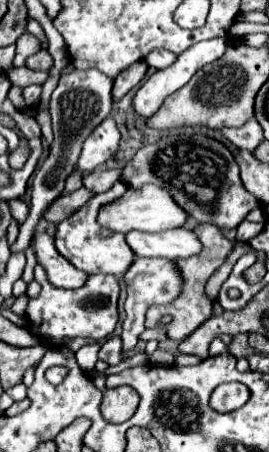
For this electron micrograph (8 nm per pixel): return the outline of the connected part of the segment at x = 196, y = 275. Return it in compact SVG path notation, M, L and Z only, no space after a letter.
M197 225L195 229L195 235L197 239L203 243L203 251L199 255L193 255L193 257L187 257L187 259L175 259L175 265L183 277L183 291L179 293L179 299L167 303L167 305L159 305L159 307L149 307L147 311L147 319L145 319L145 327L147 329L155 329L161 325L161 319L165 315L171 317L169 323L165 323L165 335L169 339L175 339L175 341L181 341L185 339L187 335L191 335L203 321L207 321L211 317L211 299L207 297L205 293L205 283L207 279L213 275L215 269L219 269L223 265L223 261L227 259L227 255L231 253L233 249L233 243L229 239L223 237L223 233L213 227L213 225Z

